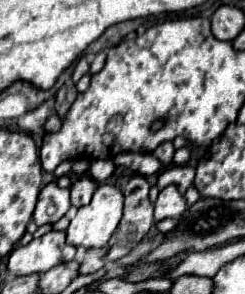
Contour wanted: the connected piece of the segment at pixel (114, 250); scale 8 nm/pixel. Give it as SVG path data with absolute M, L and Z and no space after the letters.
M133 176L125 190L123 190L123 196L125 196L125 208L123 208L123 218L113 234L113 238L107 242L107 246L103 246L101 250L89 250L85 254L85 260L81 264L81 274L91 274L91 272L97 272L99 268L105 266L105 262L114 262L120 258L123 258L125 254L129 254L141 240L143 236L149 232L149 228L153 226L153 206L149 202L149 184L143 176Z

